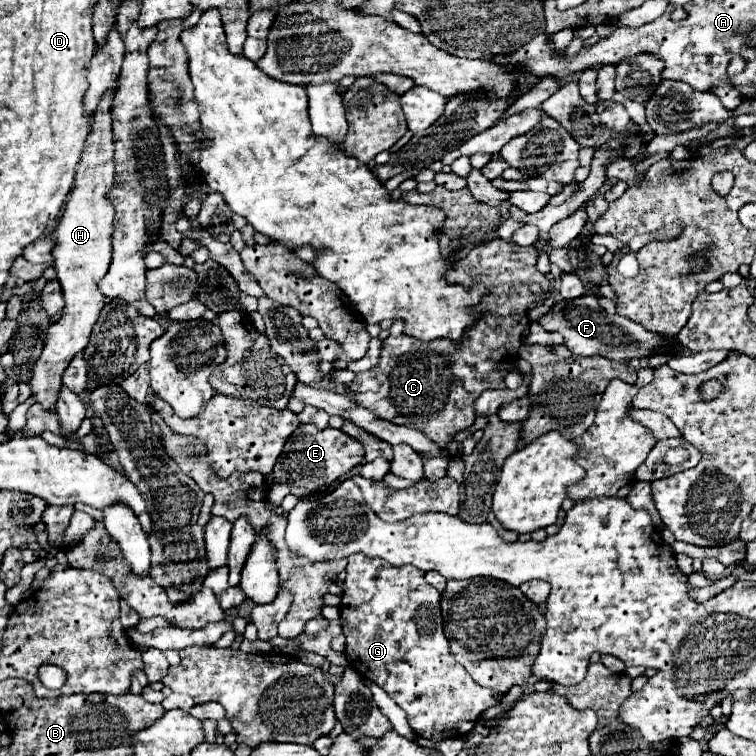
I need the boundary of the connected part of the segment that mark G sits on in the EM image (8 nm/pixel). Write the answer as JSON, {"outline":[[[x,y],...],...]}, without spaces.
{"outline":[[[354,554],[348,558],[348,576],[344,580],[344,596],[340,604],[342,630],[346,636],[346,658],[350,666],[366,680],[378,684],[406,714],[410,728],[428,740],[464,738],[490,706],[498,706],[502,696],[496,690],[478,686],[462,664],[450,654],[444,636],[444,620],[440,612],[440,592],[424,580],[424,572],[414,566],[392,566],[382,558]]]}

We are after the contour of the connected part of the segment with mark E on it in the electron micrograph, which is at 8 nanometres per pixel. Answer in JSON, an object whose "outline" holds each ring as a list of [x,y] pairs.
{"outline":[[[302,424],[286,442],[278,464],[274,466],[274,484],[288,484],[292,494],[298,498],[306,498],[312,494],[324,494],[330,490],[330,486],[350,472],[354,466],[364,462],[364,450],[360,442],[354,442],[354,438],[346,436],[342,430],[326,428],[316,430],[310,424]]]}

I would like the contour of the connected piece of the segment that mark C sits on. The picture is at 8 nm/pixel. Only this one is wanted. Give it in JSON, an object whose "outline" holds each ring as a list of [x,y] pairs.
{"outline":[[[500,238],[484,242],[482,246],[470,250],[470,254],[466,258],[456,262],[456,270],[452,270],[448,274],[448,278],[452,282],[466,286],[466,288],[474,286],[474,284],[488,286],[490,294],[480,302],[478,310],[490,312],[490,314],[484,314],[470,330],[466,330],[462,342],[450,342],[446,338],[432,340],[432,342],[420,342],[420,340],[410,338],[402,332],[402,328],[404,328],[402,322],[394,322],[394,326],[390,328],[390,336],[382,342],[382,356],[380,356],[378,366],[374,366],[374,370],[356,374],[356,378],[350,384],[346,384],[346,390],[354,396],[354,402],[358,402],[360,406],[372,410],[380,418],[386,418],[388,422],[394,422],[400,426],[410,426],[410,428],[424,432],[440,448],[438,456],[428,458],[434,468],[448,466],[448,460],[450,460],[448,444],[454,442],[454,436],[458,432],[462,432],[474,424],[476,398],[488,388],[504,388],[506,386],[504,376],[508,374],[508,368],[516,360],[518,350],[522,346],[524,330],[530,324],[528,312],[524,312],[524,310],[528,310],[530,302],[544,302],[544,296],[536,296],[530,292],[530,284],[538,282],[542,286],[544,294],[550,290],[550,282],[546,280],[546,276],[536,270],[536,260],[538,260],[538,250],[534,246],[522,248],[522,246],[504,242]]]}

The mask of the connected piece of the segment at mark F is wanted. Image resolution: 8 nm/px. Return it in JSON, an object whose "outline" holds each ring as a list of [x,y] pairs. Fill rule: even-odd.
{"outline":[[[586,294],[576,300],[562,300],[554,304],[554,308],[540,318],[540,324],[548,332],[560,332],[566,340],[566,348],[570,348],[572,354],[584,354],[584,356],[598,354],[614,362],[624,362],[632,358],[650,358],[662,352],[678,354],[682,350],[682,344],[678,338],[650,332],[630,318],[624,318],[618,314],[612,314],[612,316],[606,314],[598,304],[596,294]]]}

